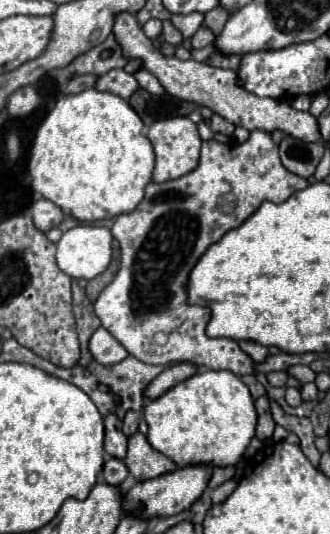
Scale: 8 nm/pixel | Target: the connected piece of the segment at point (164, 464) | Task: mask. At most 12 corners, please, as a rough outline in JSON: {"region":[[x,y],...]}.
{"region":[[143,433],[129,437],[125,465],[137,481],[177,471]]}

